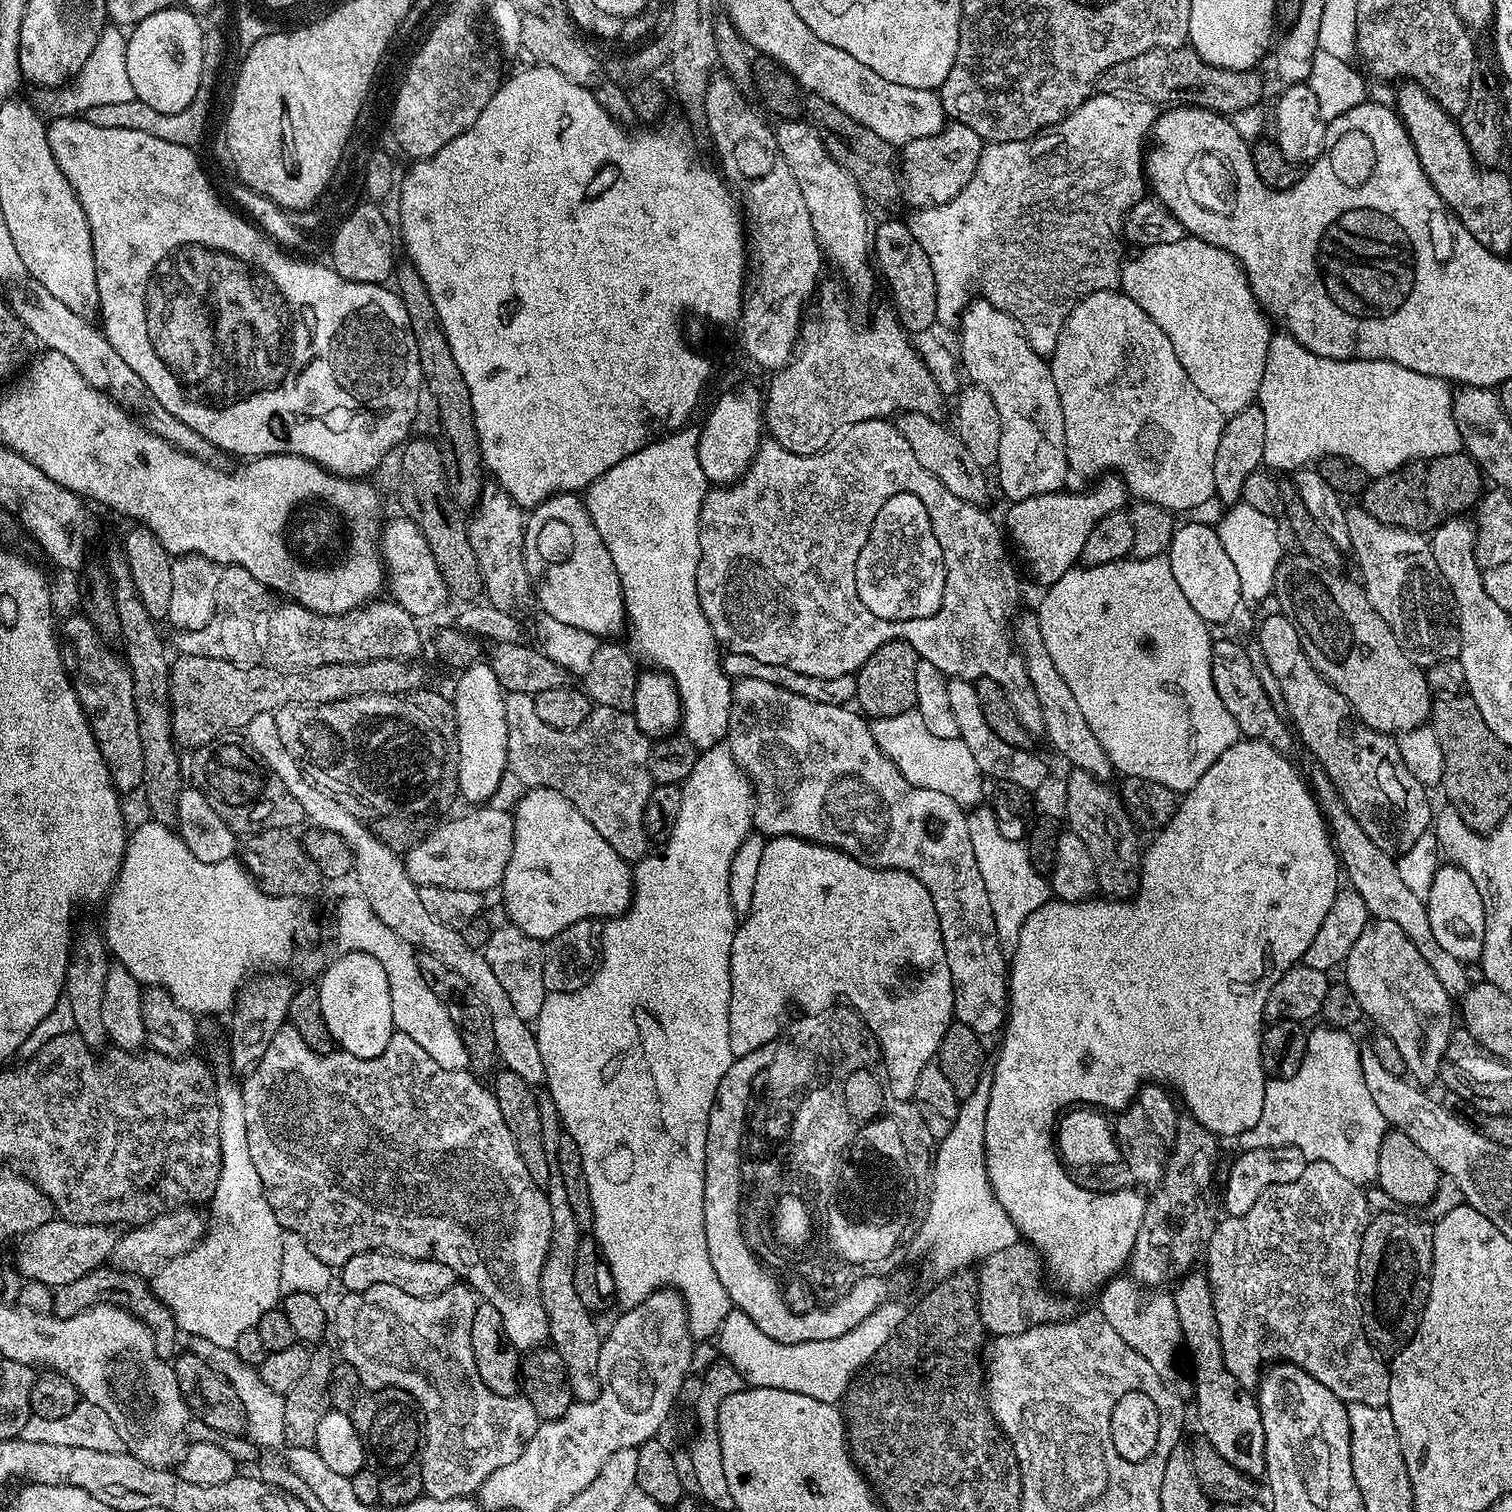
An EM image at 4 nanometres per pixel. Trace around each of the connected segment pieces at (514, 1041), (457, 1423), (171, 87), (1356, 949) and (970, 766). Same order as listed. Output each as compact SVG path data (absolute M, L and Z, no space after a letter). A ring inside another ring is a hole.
M270 712L254 714L250 718L246 729L248 735L247 743L251 751L255 752L259 759L268 765L282 782L286 782L286 790L298 798L298 806L302 806L305 817L309 821L318 822L319 827L334 830L346 846L350 846L352 851L352 872L356 876L356 884L359 895L363 896L366 902L370 902L370 910L394 934L398 934L406 943L420 952L434 954L458 978L467 982L476 999L486 1005L486 1014L490 1014L490 1022L494 1030L494 1042L496 1043L496 1055L499 1063L507 1071L518 1074L520 1078L526 1078L526 1082L533 1086L540 1086L545 1083L544 1067L542 1066L542 1054L538 1054L538 1042L533 1025L518 1018L514 1011L514 1006L510 1002L510 997L506 995L506 990L498 982L498 977L494 975L494 970L490 970L490 962L486 962L483 951L470 949L462 940L462 934L451 924L444 924L434 914L428 913L426 906L422 906L420 888L410 878L405 861L401 853L390 850L386 842L382 842L367 823L363 824L348 810L333 793L325 792L317 784L312 783L304 775L304 769L300 763L282 746L282 738L278 736L278 722L275 715Z
M463 1282L451 1284L436 1296L415 1296L406 1294L406 1290L398 1290L398 1286L375 1284L370 1290L349 1292L341 1297L336 1312L334 1308L334 1336L336 1332L340 1339L340 1352L344 1355L341 1357L358 1370L361 1385L368 1390L397 1388L412 1395L420 1406L426 1433L421 1454L423 1491L443 1500L479 1493L482 1482L486 1482L494 1470L514 1462L514 1458L522 1454L542 1421L523 1395L494 1394L494 1390L482 1382L472 1345L477 1293Z
M173 6L150 14L138 22L127 33L126 75L130 77L130 86L134 86L137 100L154 106L162 114L178 114L194 102L202 78L202 57L198 49L198 39L203 32L197 29L194 16L186 16L182 6Z
M1369 919L1368 925L1358 934L1358 942L1350 946L1350 954L1342 965L1343 983L1354 990L1354 998L1358 998L1358 1006L1362 1006L1364 1016L1377 1024L1379 1031L1388 1036L1398 1046L1402 1054L1402 1062L1408 1064L1408 1071L1413 1081L1428 1086L1428 1083L1439 1077L1441 1067L1449 1055L1448 1039L1452 1036L1452 1012L1454 1016L1454 1000L1442 990L1442 982L1430 970L1426 958L1418 954L1414 942L1406 938L1406 934L1398 927L1398 922Z
M915 710L881 720L873 719L870 727L872 737L879 742L880 748L894 762L894 766L898 766L906 782L920 789L941 791L965 810L983 803L983 773L977 766L974 754L960 737L936 738L934 734L930 734L930 730L926 730L922 714Z

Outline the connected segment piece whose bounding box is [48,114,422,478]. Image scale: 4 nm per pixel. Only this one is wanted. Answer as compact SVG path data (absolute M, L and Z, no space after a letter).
M60 114L55 119L48 124L48 141L54 162L58 162L58 170L66 174L66 182L70 182L90 226L100 299L98 316L104 319L102 331L110 346L122 354L130 370L146 382L150 394L162 402L174 418L186 422L190 430L198 430L202 438L210 441L213 449L220 451L221 448L243 458L301 456L321 464L336 476L349 478L367 477L367 472L374 471L392 451L395 453L409 439L408 431L420 408L422 377L418 346L414 346L414 330L410 330L406 306L402 306L391 287L350 282L327 263L311 264L308 260L295 260L295 255L273 243L251 219L220 201L193 149L154 138L154 134L142 134L142 130L109 130L107 126L94 126L94 122L85 120L80 114Z

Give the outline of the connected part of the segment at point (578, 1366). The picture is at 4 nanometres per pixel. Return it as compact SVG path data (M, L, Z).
M544 1094L539 1097L540 1117L542 1118L542 1146L546 1146L546 1162L550 1162L550 1178L546 1185L550 1214L552 1215L552 1237L546 1262L542 1266L540 1289L542 1306L548 1315L548 1334L551 1347L562 1358L566 1366L566 1378L570 1382L572 1399L576 1402L593 1400L600 1393L600 1375L598 1374L598 1354L602 1339L601 1329L596 1329L593 1313L578 1299L578 1290L574 1290L574 1258L578 1254L578 1242L582 1231L570 1210L569 1199L563 1186L562 1174L558 1170L558 1146L562 1135L560 1115L554 1106L552 1097Z

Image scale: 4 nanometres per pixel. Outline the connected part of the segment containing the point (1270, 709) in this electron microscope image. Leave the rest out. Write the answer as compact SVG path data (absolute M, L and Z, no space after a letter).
M1213 639L1212 677L1214 686L1218 690L1218 698L1222 698L1222 704L1226 706L1226 710L1230 710L1230 718L1234 718L1234 722L1239 726L1241 737L1261 740L1274 746L1274 750L1285 754L1291 753L1292 740L1294 744L1293 733L1290 731L1285 717L1278 711L1277 701L1275 699L1272 701L1268 697L1268 692L1264 689L1259 674L1256 673L1256 667L1254 661L1249 658L1248 648L1245 645L1240 645L1236 640Z

